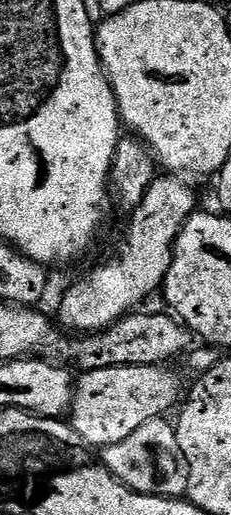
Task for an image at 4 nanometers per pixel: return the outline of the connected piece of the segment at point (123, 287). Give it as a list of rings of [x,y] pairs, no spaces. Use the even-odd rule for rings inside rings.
[[[156,176],[145,200],[130,211],[127,242],[119,246],[119,255],[99,266],[88,278],[75,282],[59,306],[60,327],[71,332],[107,330],[114,322],[132,313],[151,293],[158,291],[167,279],[175,255],[175,241],[191,214],[196,213],[195,194],[179,176]]]

